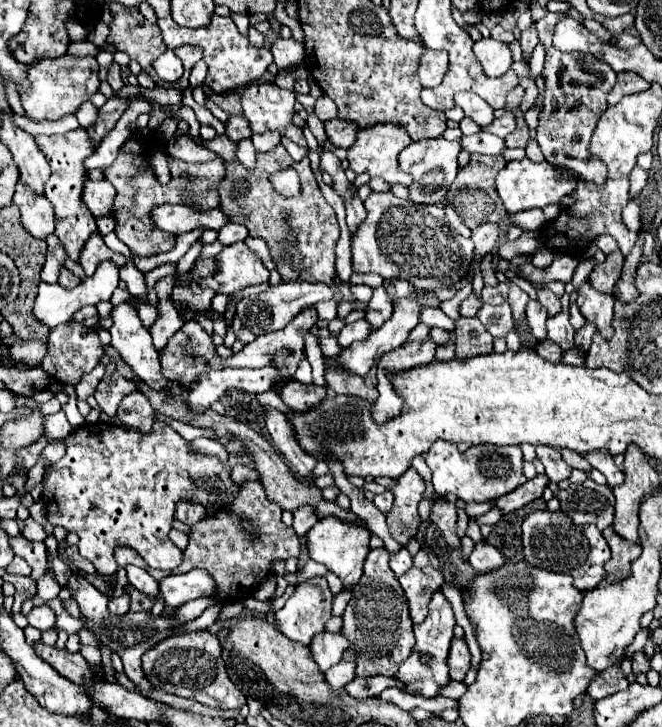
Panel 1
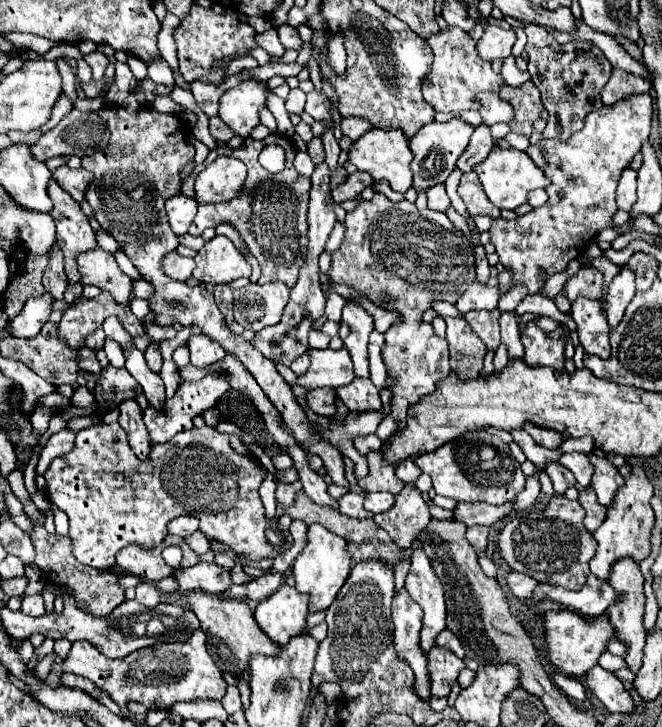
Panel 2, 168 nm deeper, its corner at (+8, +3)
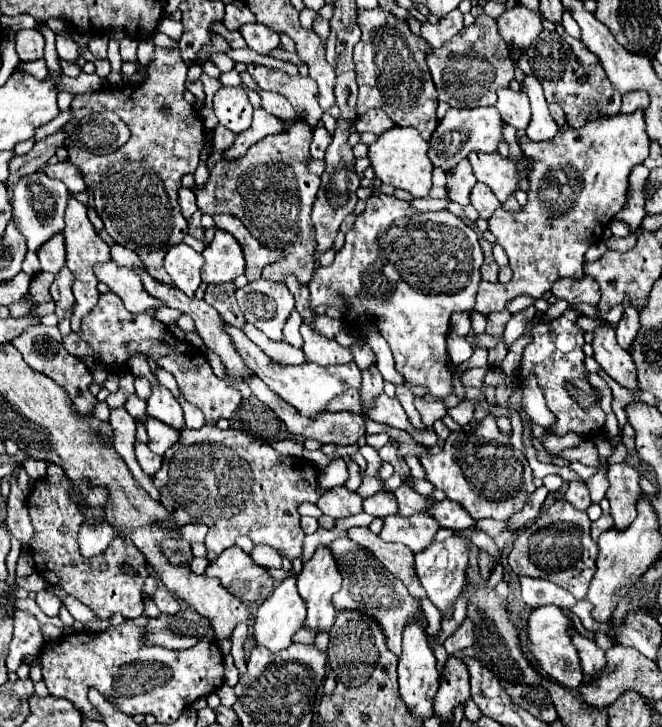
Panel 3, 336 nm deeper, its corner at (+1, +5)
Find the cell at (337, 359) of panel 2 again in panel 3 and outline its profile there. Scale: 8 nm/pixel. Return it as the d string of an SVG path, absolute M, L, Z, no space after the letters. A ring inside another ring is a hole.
M225 326L225 330L229 330L229 338L233 338L233 346L237 346L237 352L241 354L241 358L245 360L245 364L249 366L249 370L253 370L275 394L279 394L285 402L289 402L297 412L301 412L303 416L315 418L319 412L325 412L325 406L329 400L333 400L335 396L343 394L349 388L359 388L361 386L361 372L355 364L341 364L341 366L319 366L313 362L305 362L301 366L277 366L273 364L267 354L253 344L241 328L235 326Z

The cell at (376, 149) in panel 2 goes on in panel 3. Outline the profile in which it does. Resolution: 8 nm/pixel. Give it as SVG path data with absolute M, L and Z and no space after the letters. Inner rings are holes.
M395 126L385 134L381 134L373 146L369 146L369 160L375 170L375 176L381 178L383 184L391 184L395 188L407 190L413 196L423 198L423 196L429 196L429 190L433 186L431 182L433 164L429 162L427 150L429 150L429 144L417 134L417 130Z

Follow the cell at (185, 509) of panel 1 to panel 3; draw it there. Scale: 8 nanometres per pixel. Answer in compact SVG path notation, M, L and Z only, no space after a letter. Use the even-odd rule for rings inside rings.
M187 524L187 526L183 526L183 538L189 542L189 544L195 544L195 542L203 542L205 540L205 534L207 534L207 530L205 530L205 526L201 526L201 524Z

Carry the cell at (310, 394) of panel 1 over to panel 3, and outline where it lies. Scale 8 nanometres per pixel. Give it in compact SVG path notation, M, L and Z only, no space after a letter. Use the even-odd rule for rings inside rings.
M347 390L345 394L341 394L339 398L333 398L327 404L329 412L341 412L341 410L349 410L349 412L359 412L361 414L361 398L359 398L359 390Z

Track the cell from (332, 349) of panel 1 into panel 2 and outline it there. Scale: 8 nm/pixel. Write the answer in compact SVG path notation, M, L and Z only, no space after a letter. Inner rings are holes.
M310 330L310 348L328 348L330 338L320 330Z

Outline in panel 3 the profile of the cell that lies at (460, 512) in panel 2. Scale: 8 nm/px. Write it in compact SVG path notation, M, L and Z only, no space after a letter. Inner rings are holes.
M451 500L435 502L429 508L429 514L439 520L441 528L449 528L449 530L455 530L455 532L461 532L461 530L475 526L475 520L469 518L467 510L461 508L457 502L451 502Z

